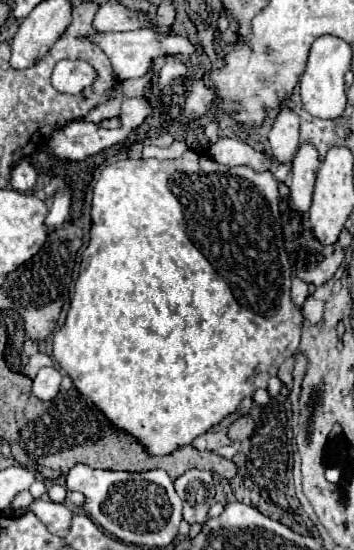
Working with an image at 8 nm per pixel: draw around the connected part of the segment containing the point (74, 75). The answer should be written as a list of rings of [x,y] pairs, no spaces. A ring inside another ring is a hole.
[[[59,60],[53,70],[53,86],[59,92],[81,94],[97,78],[97,70],[85,60]]]

